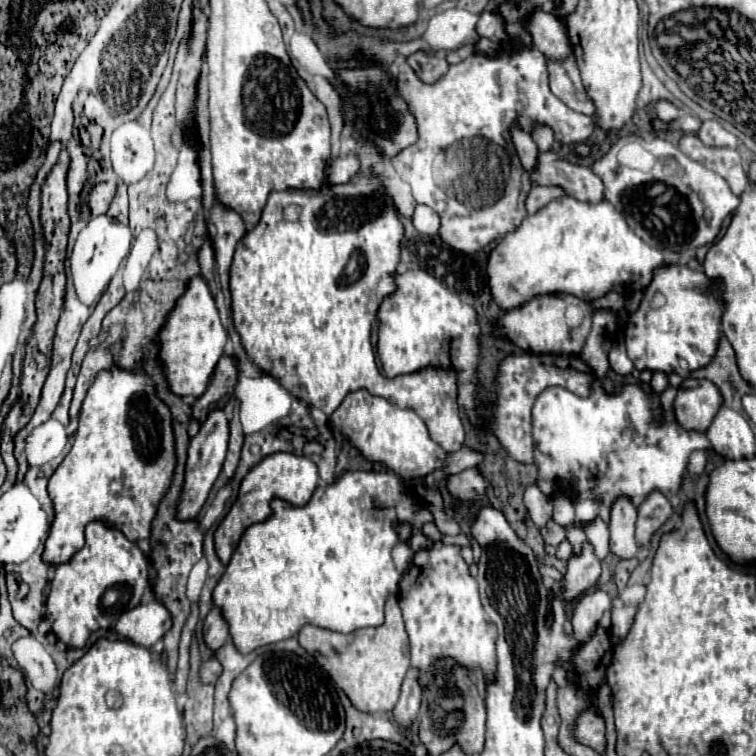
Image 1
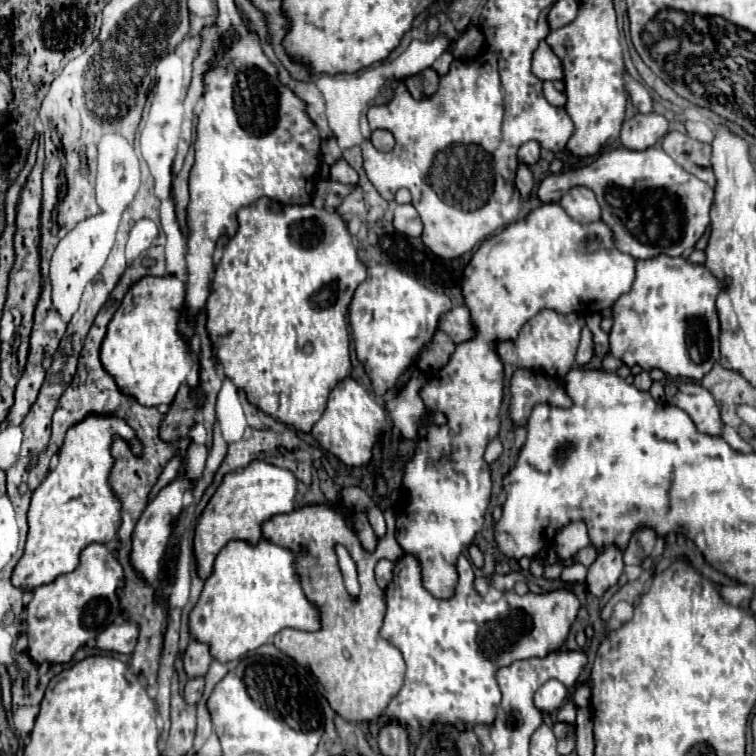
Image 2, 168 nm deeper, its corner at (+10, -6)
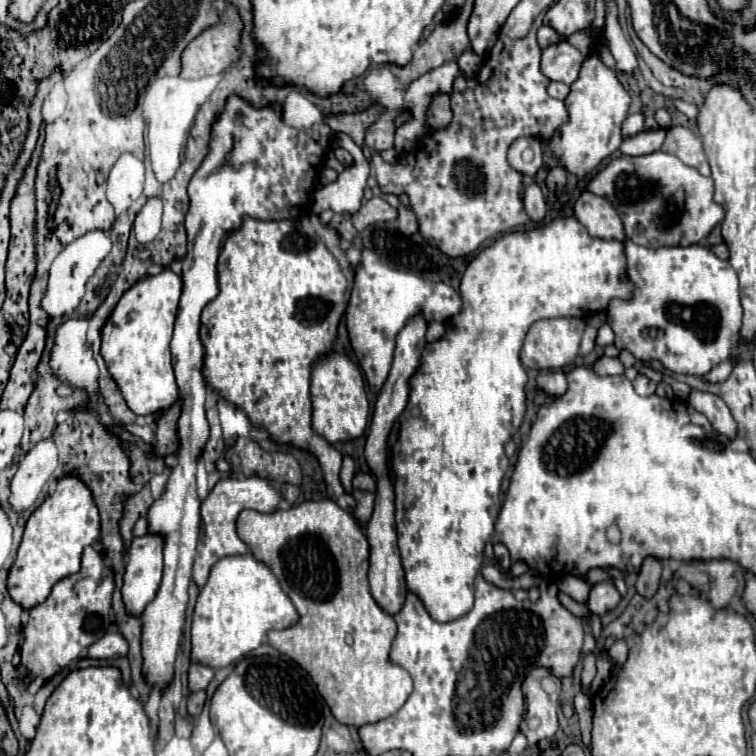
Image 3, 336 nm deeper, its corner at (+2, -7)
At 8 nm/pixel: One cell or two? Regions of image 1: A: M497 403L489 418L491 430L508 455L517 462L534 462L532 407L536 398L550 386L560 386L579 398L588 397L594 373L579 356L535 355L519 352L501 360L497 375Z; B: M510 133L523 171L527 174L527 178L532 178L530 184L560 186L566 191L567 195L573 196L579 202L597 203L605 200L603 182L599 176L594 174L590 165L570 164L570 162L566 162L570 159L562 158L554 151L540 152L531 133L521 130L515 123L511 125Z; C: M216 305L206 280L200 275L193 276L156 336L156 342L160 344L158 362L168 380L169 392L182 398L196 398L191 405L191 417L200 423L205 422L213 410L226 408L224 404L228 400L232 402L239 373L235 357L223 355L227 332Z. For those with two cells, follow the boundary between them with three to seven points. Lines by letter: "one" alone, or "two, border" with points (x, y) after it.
A: one
B: two, border (541, 152), (537, 157), (535, 168), (527, 174)
C: two, border (222, 354), (213, 367), (204, 391), (197, 399)

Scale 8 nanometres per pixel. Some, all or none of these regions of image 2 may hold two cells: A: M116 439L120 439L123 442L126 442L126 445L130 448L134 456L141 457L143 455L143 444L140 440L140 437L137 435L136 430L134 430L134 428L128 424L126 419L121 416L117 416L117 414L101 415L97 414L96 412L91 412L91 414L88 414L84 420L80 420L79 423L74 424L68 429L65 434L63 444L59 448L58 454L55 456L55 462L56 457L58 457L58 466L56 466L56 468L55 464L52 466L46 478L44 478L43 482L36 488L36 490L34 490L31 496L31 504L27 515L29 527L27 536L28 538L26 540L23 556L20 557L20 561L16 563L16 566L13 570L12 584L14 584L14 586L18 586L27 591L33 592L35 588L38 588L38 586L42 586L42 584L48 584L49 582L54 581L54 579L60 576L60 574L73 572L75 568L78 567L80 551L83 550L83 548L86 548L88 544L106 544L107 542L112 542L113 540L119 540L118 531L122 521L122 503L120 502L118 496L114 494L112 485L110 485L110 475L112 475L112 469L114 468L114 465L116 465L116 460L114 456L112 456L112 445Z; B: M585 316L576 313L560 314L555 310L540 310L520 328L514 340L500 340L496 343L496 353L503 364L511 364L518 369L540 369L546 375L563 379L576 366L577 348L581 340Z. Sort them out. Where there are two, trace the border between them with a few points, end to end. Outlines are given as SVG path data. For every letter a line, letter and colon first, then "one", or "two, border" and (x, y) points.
A: one
B: one

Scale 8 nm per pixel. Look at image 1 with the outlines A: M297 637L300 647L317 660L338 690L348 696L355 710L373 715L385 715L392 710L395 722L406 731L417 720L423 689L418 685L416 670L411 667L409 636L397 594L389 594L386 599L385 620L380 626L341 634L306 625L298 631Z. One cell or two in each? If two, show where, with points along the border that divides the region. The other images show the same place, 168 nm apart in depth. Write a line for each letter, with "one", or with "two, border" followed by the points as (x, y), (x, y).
A: two, border (410, 666), (402, 680), (397, 702), (392, 710)

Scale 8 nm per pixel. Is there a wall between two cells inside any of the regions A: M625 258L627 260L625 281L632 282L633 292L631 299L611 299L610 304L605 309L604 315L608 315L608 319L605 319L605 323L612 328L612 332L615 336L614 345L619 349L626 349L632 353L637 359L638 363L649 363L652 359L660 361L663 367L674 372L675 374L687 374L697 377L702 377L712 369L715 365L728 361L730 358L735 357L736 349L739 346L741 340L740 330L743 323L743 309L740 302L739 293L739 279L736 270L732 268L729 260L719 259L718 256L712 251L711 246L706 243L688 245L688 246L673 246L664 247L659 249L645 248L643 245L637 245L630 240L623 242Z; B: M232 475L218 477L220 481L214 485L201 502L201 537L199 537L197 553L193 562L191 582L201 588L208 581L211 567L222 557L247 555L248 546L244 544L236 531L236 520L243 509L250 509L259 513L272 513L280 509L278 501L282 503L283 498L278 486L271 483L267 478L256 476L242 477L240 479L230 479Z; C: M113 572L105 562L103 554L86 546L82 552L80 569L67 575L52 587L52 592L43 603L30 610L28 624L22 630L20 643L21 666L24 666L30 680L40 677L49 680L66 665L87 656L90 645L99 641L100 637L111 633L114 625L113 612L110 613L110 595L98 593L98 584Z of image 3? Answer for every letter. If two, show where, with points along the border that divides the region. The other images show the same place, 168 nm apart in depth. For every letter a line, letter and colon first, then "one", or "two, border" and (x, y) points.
A: one
B: one
C: one

